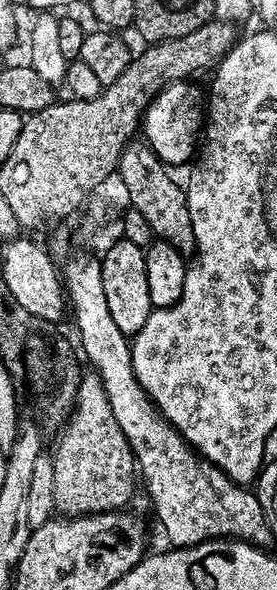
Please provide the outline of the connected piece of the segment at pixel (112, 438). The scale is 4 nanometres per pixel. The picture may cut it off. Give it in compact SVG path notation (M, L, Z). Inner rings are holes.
M83 373L74 409L62 428L58 447L52 451L55 511L67 518L78 518L81 514L103 514L129 507L134 478L136 482L134 454L124 432L120 432L120 424L116 424L116 416L112 416L112 404L108 404L104 384L97 373Z

